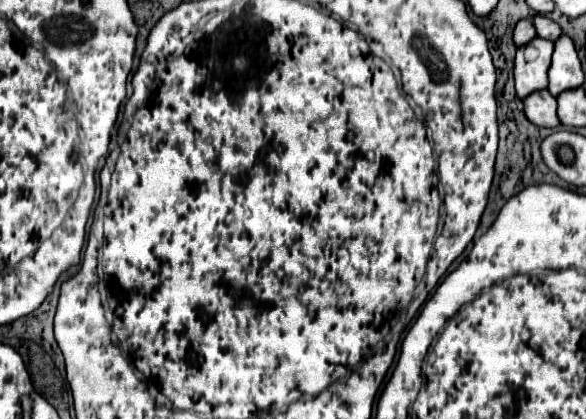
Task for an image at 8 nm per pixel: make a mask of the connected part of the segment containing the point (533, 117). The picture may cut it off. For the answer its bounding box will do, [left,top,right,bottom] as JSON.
[524,89,560,127]

